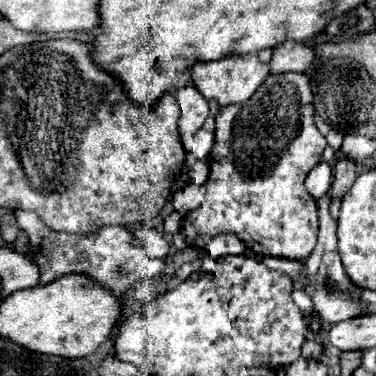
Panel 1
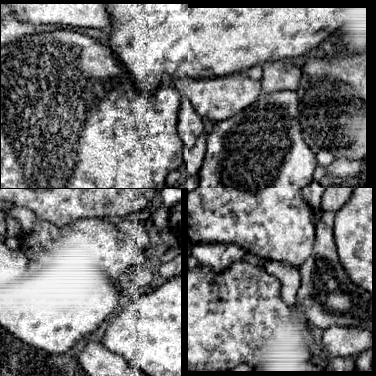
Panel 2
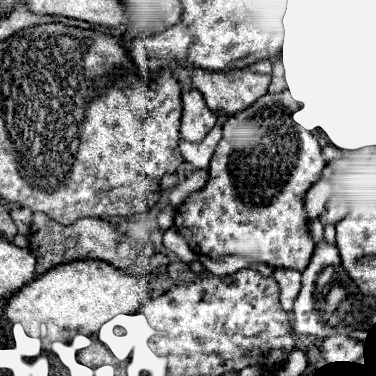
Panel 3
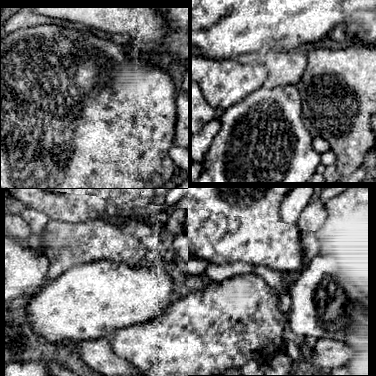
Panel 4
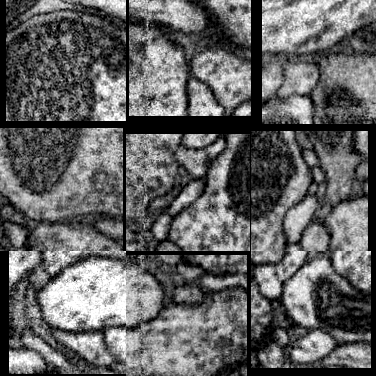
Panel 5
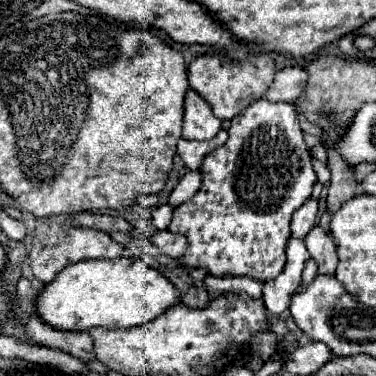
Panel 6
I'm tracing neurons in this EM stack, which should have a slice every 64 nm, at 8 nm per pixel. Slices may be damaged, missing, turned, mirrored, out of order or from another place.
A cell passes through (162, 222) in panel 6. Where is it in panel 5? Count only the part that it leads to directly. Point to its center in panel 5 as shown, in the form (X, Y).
(161, 229)

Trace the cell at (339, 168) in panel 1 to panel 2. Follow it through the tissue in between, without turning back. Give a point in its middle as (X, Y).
(339, 193)

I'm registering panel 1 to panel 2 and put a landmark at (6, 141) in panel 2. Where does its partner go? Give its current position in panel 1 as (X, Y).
(8, 145)

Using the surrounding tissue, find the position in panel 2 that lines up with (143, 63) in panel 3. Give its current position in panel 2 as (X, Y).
(144, 67)

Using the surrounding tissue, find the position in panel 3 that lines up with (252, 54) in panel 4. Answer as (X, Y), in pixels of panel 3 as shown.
(257, 62)

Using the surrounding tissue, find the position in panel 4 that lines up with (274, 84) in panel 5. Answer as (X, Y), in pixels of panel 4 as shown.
(258, 78)

